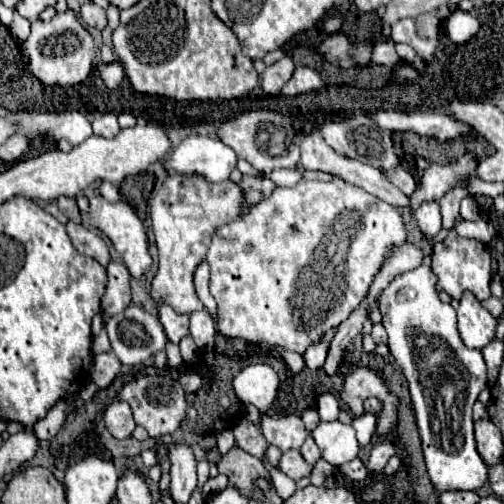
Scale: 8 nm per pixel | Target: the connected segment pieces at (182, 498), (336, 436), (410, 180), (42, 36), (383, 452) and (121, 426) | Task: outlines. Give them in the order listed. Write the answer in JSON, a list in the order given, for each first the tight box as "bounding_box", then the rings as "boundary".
[{"bounding_box":[170,443,196,503],"boundary":[[[170,443],[170,463],[170,497],[176,503],[188,503],[192,491],[196,489],[196,459],[190,445]]]},{"bounding_box":[310,421,358,465],"boundary":[[[340,421],[320,423],[310,435],[320,447],[322,457],[332,465],[348,463],[358,455],[356,433],[350,425],[342,425]]]},{"bounding_box":[384,167,416,197],"boundary":[[[396,167],[394,171],[388,171],[388,173],[384,173],[402,193],[406,193],[408,197],[410,197],[410,193],[414,193],[414,189],[416,189],[416,181],[414,181],[414,177],[406,171],[406,169],[402,169],[402,167]]]},{"bounding_box":[21,9,94,85],"boundary":[[[66,9],[64,13],[56,13],[50,21],[36,19],[32,23],[30,37],[21,44],[22,54],[28,60],[29,70],[48,85],[76,85],[82,83],[92,69],[94,61],[94,39],[86,25],[78,21],[78,13]]]},{"bounding_box":[368,441,396,473],"boundary":[[[384,441],[384,443],[378,443],[374,449],[372,449],[372,453],[370,453],[370,459],[368,459],[368,471],[370,473],[380,473],[382,469],[384,469],[384,465],[388,463],[388,459],[392,457],[396,453],[396,449],[394,449],[394,445],[392,443],[388,443],[388,441]]]},{"bounding_box":[104,401,134,439],"boundary":[[[114,401],[106,413],[104,413],[104,423],[106,423],[106,429],[116,437],[116,439],[126,439],[134,433],[134,419],[132,419],[132,409],[128,403],[124,401]]]}]

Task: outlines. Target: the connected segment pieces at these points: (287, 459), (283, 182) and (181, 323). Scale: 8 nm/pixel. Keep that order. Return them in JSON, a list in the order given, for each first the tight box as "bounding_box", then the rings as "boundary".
[{"bounding_box":[278,451,312,481],"boundary":[[[284,451],[282,457],[280,457],[280,463],[278,463],[278,469],[282,473],[286,473],[290,479],[298,481],[300,477],[310,475],[312,465],[308,465],[298,451]]]},{"bounding_box":[268,169,302,187],"boundary":[[[278,169],[278,171],[272,171],[268,177],[270,177],[278,187],[292,187],[292,185],[296,185],[296,183],[302,179],[298,169]]]},{"bounding_box":[158,305,188,343],"boundary":[[[160,305],[158,309],[158,317],[166,329],[166,335],[172,343],[180,343],[180,339],[188,337],[188,315],[178,315],[174,313],[168,305]]]}]

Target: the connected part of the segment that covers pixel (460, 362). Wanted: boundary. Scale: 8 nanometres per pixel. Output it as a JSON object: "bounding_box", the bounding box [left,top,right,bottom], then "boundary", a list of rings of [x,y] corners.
{"bounding_box":[380,259,488,493],"boundary":[[[430,259],[422,261],[418,269],[410,269],[410,273],[402,273],[380,297],[382,325],[388,331],[388,347],[394,355],[396,363],[402,367],[402,373],[408,379],[410,397],[414,405],[414,417],[422,439],[422,451],[428,467],[430,481],[438,493],[442,491],[474,491],[484,485],[488,479],[488,465],[476,451],[474,441],[474,421],[472,421],[472,405],[478,399],[480,391],[486,387],[486,365],[482,359],[482,351],[468,349],[456,329],[456,311],[452,305],[442,303],[436,289],[438,277],[430,269]]]}

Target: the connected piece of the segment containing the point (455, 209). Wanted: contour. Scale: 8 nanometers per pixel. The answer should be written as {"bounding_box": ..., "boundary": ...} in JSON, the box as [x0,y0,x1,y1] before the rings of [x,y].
{"bounding_box":[440,187,474,229],"boundary":[[[454,187],[450,193],[446,193],[440,201],[442,207],[442,225],[446,229],[452,229],[456,223],[456,217],[460,215],[460,199],[466,195],[472,195],[474,189],[464,189],[464,187]]]}

